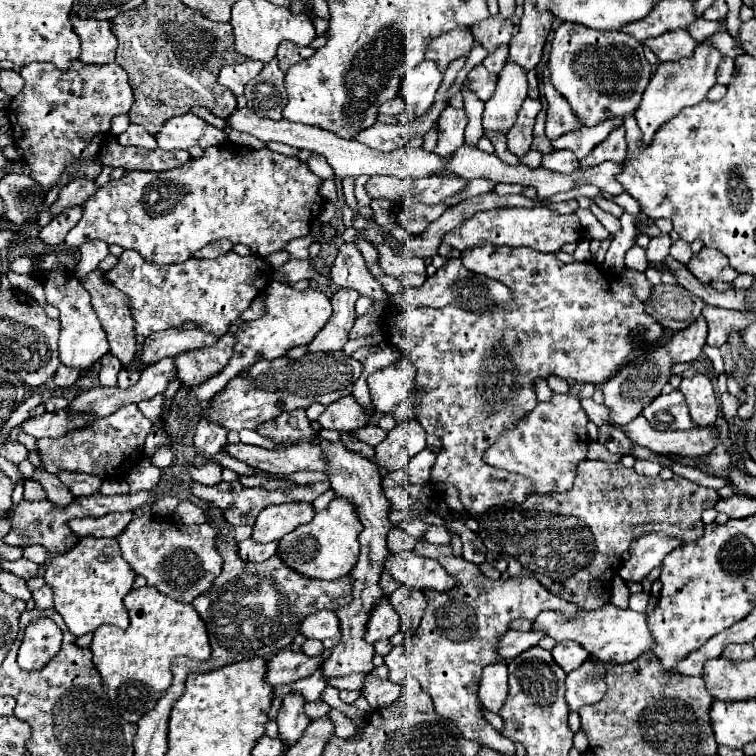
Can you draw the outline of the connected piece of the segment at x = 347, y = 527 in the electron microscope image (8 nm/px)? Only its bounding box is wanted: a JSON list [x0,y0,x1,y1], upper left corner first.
[277,496,363,580]

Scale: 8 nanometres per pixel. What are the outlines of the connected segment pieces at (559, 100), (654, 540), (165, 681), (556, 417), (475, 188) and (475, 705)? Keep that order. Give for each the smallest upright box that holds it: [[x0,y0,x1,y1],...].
[[543,64,581,140],[619,532,685,582],[89,586,211,722],[483,392,589,492],[444,179,496,207],[405,540,583,754]]

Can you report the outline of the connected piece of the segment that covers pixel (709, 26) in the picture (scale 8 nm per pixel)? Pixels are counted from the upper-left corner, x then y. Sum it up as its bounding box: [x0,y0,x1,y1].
[689,20,725,42]

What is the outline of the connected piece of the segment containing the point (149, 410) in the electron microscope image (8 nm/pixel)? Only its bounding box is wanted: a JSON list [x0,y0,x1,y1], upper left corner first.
[139,394,163,422]

